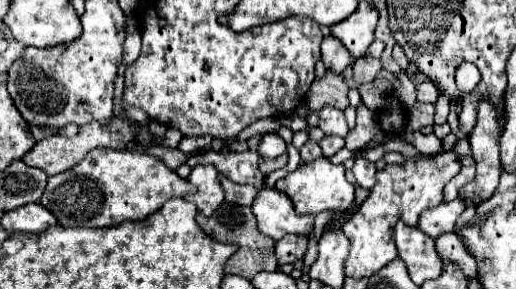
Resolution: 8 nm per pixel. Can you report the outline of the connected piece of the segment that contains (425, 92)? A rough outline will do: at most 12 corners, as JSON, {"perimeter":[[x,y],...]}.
{"perimeter":[[431,82],[417,86],[419,102],[437,102],[437,88]]}

